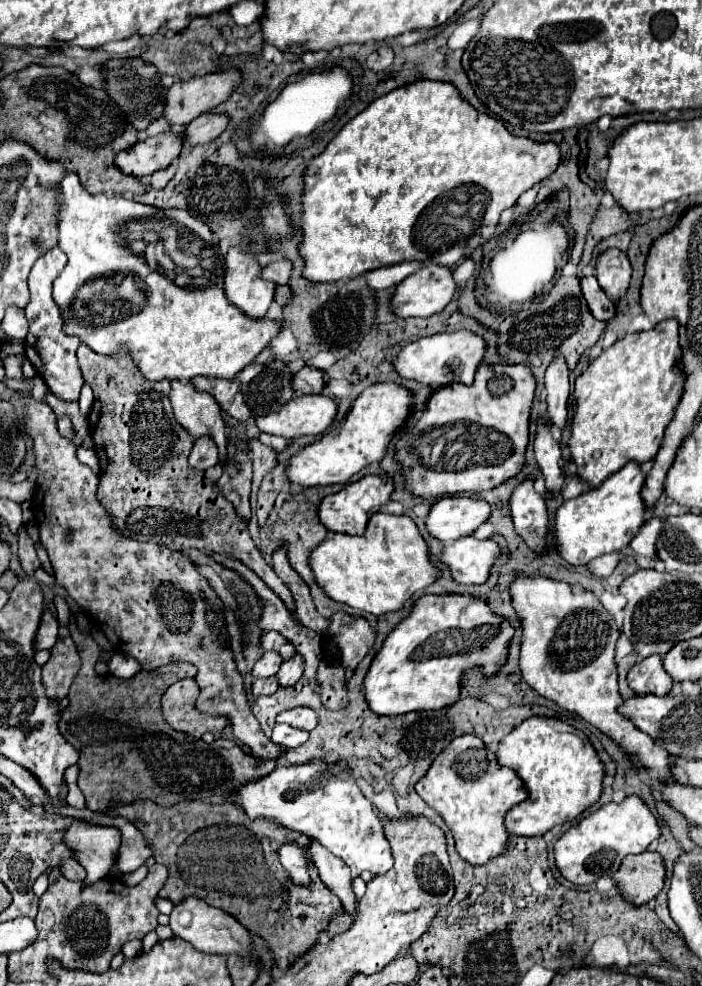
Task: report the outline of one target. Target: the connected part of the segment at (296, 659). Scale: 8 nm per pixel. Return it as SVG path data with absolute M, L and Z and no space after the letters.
M295 654L293 658L285 660L281 664L281 670L277 672L277 680L281 686L293 686L303 676L303 658L301 654Z

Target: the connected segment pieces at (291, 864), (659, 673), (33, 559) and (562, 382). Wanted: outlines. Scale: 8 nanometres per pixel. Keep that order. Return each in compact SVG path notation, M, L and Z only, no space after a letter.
M285 844L279 852L281 852L281 854L279 854L279 856L281 856L281 864L283 864L283 868L289 872L291 880L293 880L295 884L307 886L307 884L309 884L307 856L311 856L309 850L307 850L307 848L299 848L299 846L295 846L295 844Z
M653 654L639 664L635 664L629 674L627 674L627 684L635 694L655 694L655 696L665 696L673 680L671 676L663 670L661 656Z
M23 528L19 532L19 558L21 558L21 566L25 570L25 574L33 576L33 572L37 568L41 568L41 562L39 562L39 556L37 556L37 550L33 546L33 540L29 538L27 534L27 528Z
M553 358L545 372L545 390L549 404L549 420L563 428L567 422L567 398L569 398L569 368L565 358Z

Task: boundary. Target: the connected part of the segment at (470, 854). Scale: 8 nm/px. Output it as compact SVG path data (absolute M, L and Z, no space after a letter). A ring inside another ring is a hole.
M471 734L453 738L453 742L445 746L433 760L433 766L429 766L425 776L415 784L415 792L445 820L455 838L459 856L475 866L505 852L509 834L503 818L509 808L527 798L523 780L511 768L499 766L497 756Z

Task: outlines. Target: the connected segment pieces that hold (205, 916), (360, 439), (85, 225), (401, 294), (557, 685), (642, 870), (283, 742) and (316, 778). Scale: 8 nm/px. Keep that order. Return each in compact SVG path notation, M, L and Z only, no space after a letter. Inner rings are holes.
M193 896L183 898L179 904L175 904L173 912L169 914L169 926L173 930L175 936L183 938L185 942L191 942L191 946L195 950L201 950L205 954L237 954L237 956L257 956L263 968L271 968L271 960L269 960L269 952L265 948L265 942L251 934L247 928L243 928L231 914L209 906L203 900L197 900Z
M381 382L365 388L351 404L347 416L339 422L337 430L325 432L313 444L307 444L297 454L291 456L285 476L291 484L299 484L303 488L309 486L329 486L329 484L347 484L353 474L361 468L381 462L391 442L395 430L405 422L409 410L413 406L413 394L399 384Z
M68 173L57 188L63 194L63 204L57 214L57 242L69 262L53 282L53 298L57 306L65 308L65 334L77 336L93 352L113 356L117 350L127 348L145 380L189 380L195 376L233 378L283 328L279 320L263 318L257 322L229 304L223 292L225 264L217 240L209 226L195 220L187 210L145 210L145 204L121 196L93 196L87 194L73 173ZM121 234L153 234L153 242L161 242L161 258L153 258L157 266L151 270L145 256L133 254ZM113 272L139 276L149 286L147 304L139 314L131 314L113 324L101 328L81 326L81 322L71 318L69 310L77 288L87 280Z
M423 264L415 274L405 278L397 286L395 294L391 296L391 310L399 318L411 318L411 316L427 318L441 312L451 302L453 294L455 294L455 280L451 276L451 270L435 264Z
M517 576L511 586L511 602L515 608L515 614L521 622L521 674L523 680L541 696L547 700L553 700L559 704L563 710L579 714L583 720L605 732L611 740L615 740L627 754L637 758L645 772L657 780L657 782L671 782L669 778L669 762L667 762L667 752L653 742L651 736L641 734L633 726L631 720L625 720L619 712L617 706L623 702L617 690L617 662L615 662L615 642L619 638L619 624L613 620L613 616L603 608L603 604L595 598L595 594L587 592L579 584L567 584L567 582L557 582L551 578L527 578L527 576Z
M657 852L625 856L621 868L613 874L613 880L623 900L633 906L643 906L661 892L665 882L665 864Z
M277 724L273 728L271 742L277 746L283 746L283 748L295 748L295 746L301 746L307 740L307 736L309 736L309 732L295 730L295 728L285 726L285 724Z
M307 762L301 766L275 768L257 782L247 782L229 794L229 802L241 806L249 818L269 818L277 824L307 834L321 842L331 854L343 858L351 868L351 878L363 870L385 874L393 866L391 846L383 834L379 814L361 794L353 776L339 780L327 762Z

